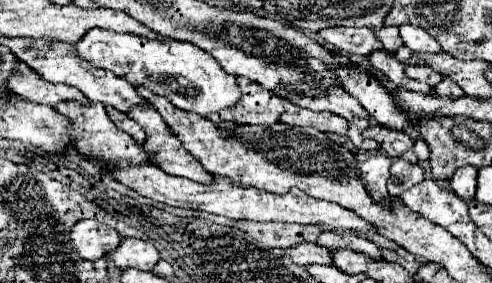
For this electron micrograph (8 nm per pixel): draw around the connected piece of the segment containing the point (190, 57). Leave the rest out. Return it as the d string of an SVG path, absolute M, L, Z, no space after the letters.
M92 29L80 39L80 43L76 43L76 51L94 67L108 69L132 85L144 85L158 95L168 97L168 101L182 111L192 111L200 117L208 117L210 113L234 107L240 101L240 87L236 77L226 73L220 63L216 63L216 59L192 43L172 39L160 43L142 39L132 33L122 35L114 31Z

